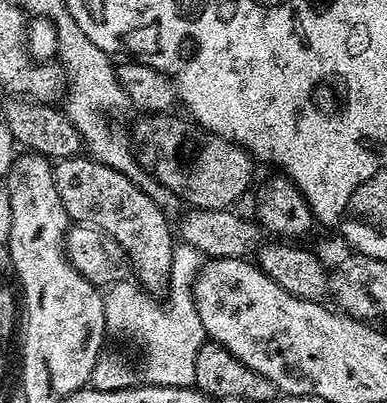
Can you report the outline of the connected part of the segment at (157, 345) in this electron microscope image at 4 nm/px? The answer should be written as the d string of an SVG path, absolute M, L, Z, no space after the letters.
M180 243L172 251L172 279L167 290L168 302L164 309L155 301L149 290L135 280L118 281L107 286L104 299L104 328L109 334L121 333L133 337L144 352L144 377L149 385L166 387L195 386L194 359L204 346L206 334L202 319L198 319L196 304L192 298L192 282L200 274L202 254L187 243Z

